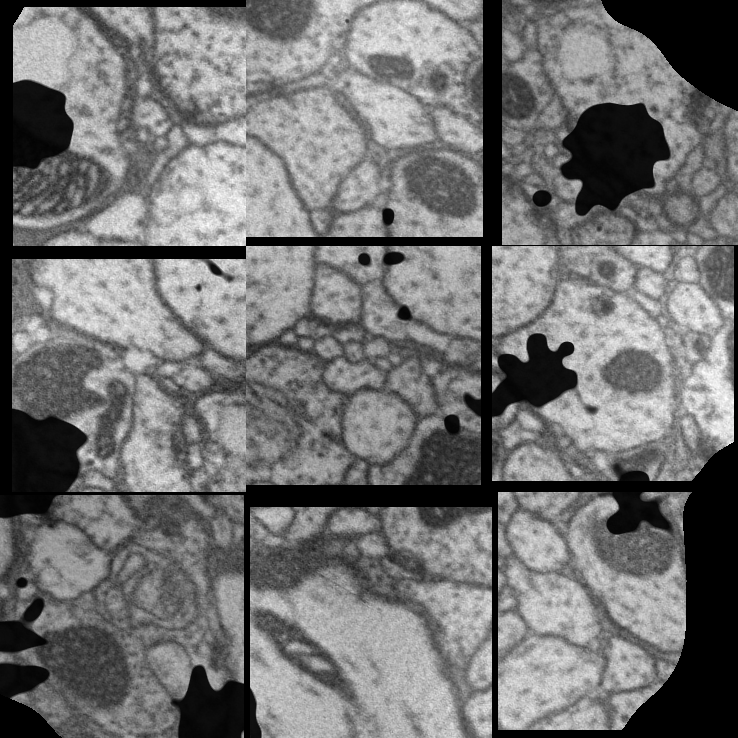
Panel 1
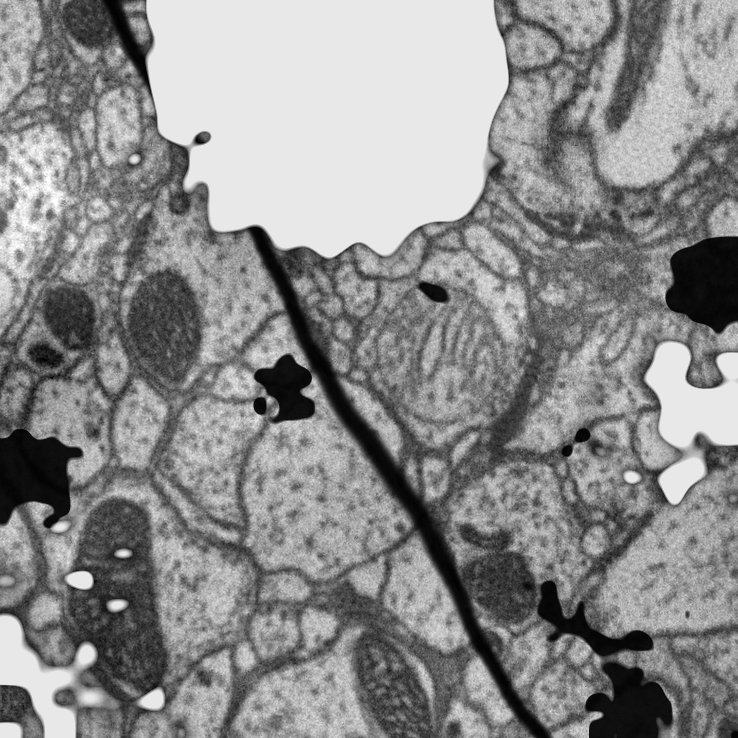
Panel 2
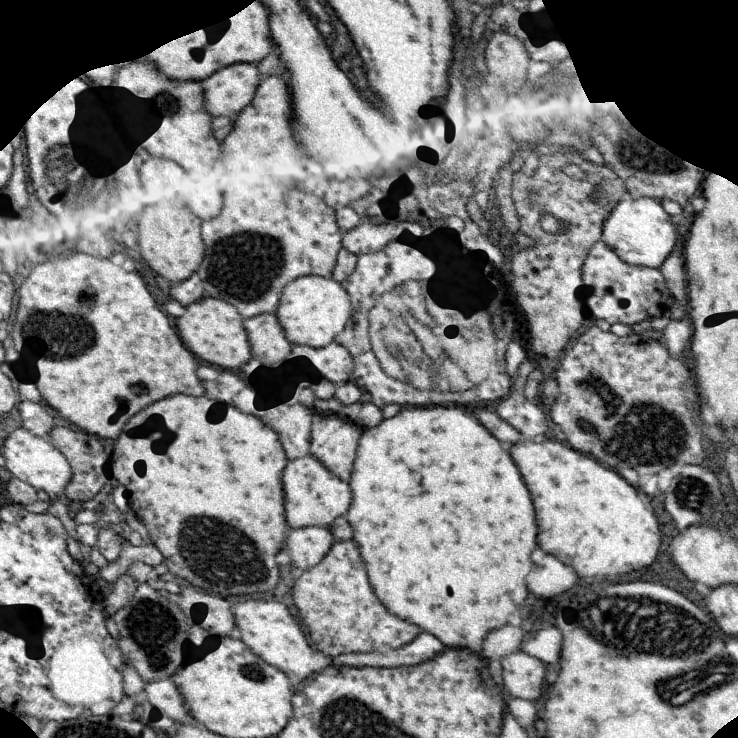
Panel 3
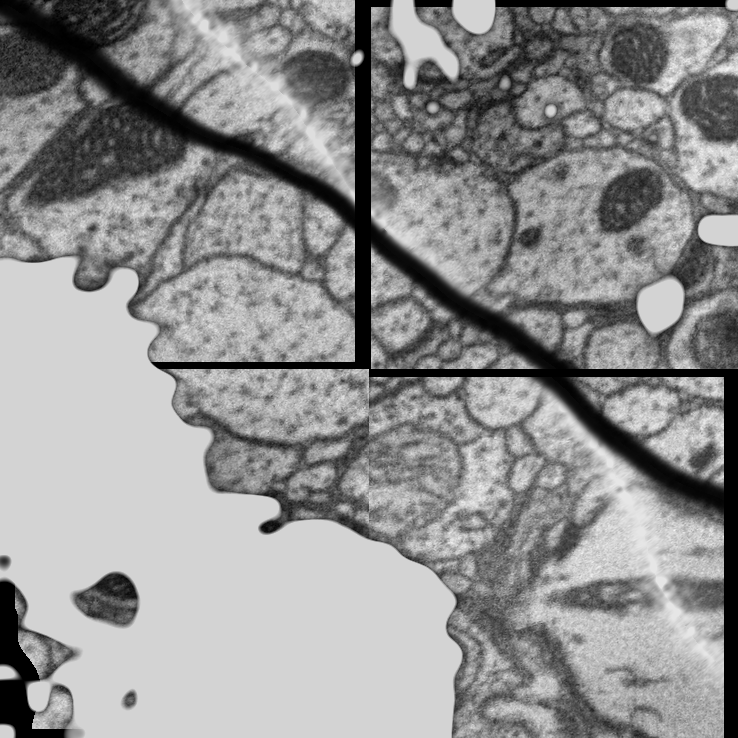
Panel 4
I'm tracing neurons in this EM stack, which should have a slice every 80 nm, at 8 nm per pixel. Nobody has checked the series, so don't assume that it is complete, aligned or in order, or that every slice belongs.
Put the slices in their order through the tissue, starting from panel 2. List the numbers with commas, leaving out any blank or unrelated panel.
2, 3, 4, 1

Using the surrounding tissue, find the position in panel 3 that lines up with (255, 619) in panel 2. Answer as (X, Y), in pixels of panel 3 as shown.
(505, 679)

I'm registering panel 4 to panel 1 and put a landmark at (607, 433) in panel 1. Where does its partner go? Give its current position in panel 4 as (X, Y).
(650, 262)

